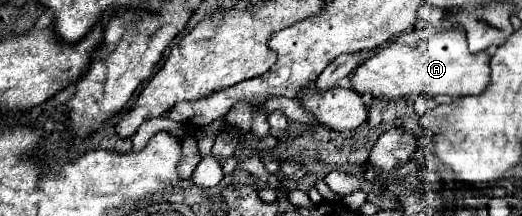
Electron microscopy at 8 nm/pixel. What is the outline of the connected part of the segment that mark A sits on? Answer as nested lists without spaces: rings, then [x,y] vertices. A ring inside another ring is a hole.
[[[433,25],[403,33],[397,41],[379,49],[351,75],[351,89],[359,95],[397,101],[417,95],[451,95],[465,97],[481,93],[489,83],[489,57],[485,53],[471,55],[463,31],[441,31]]]

